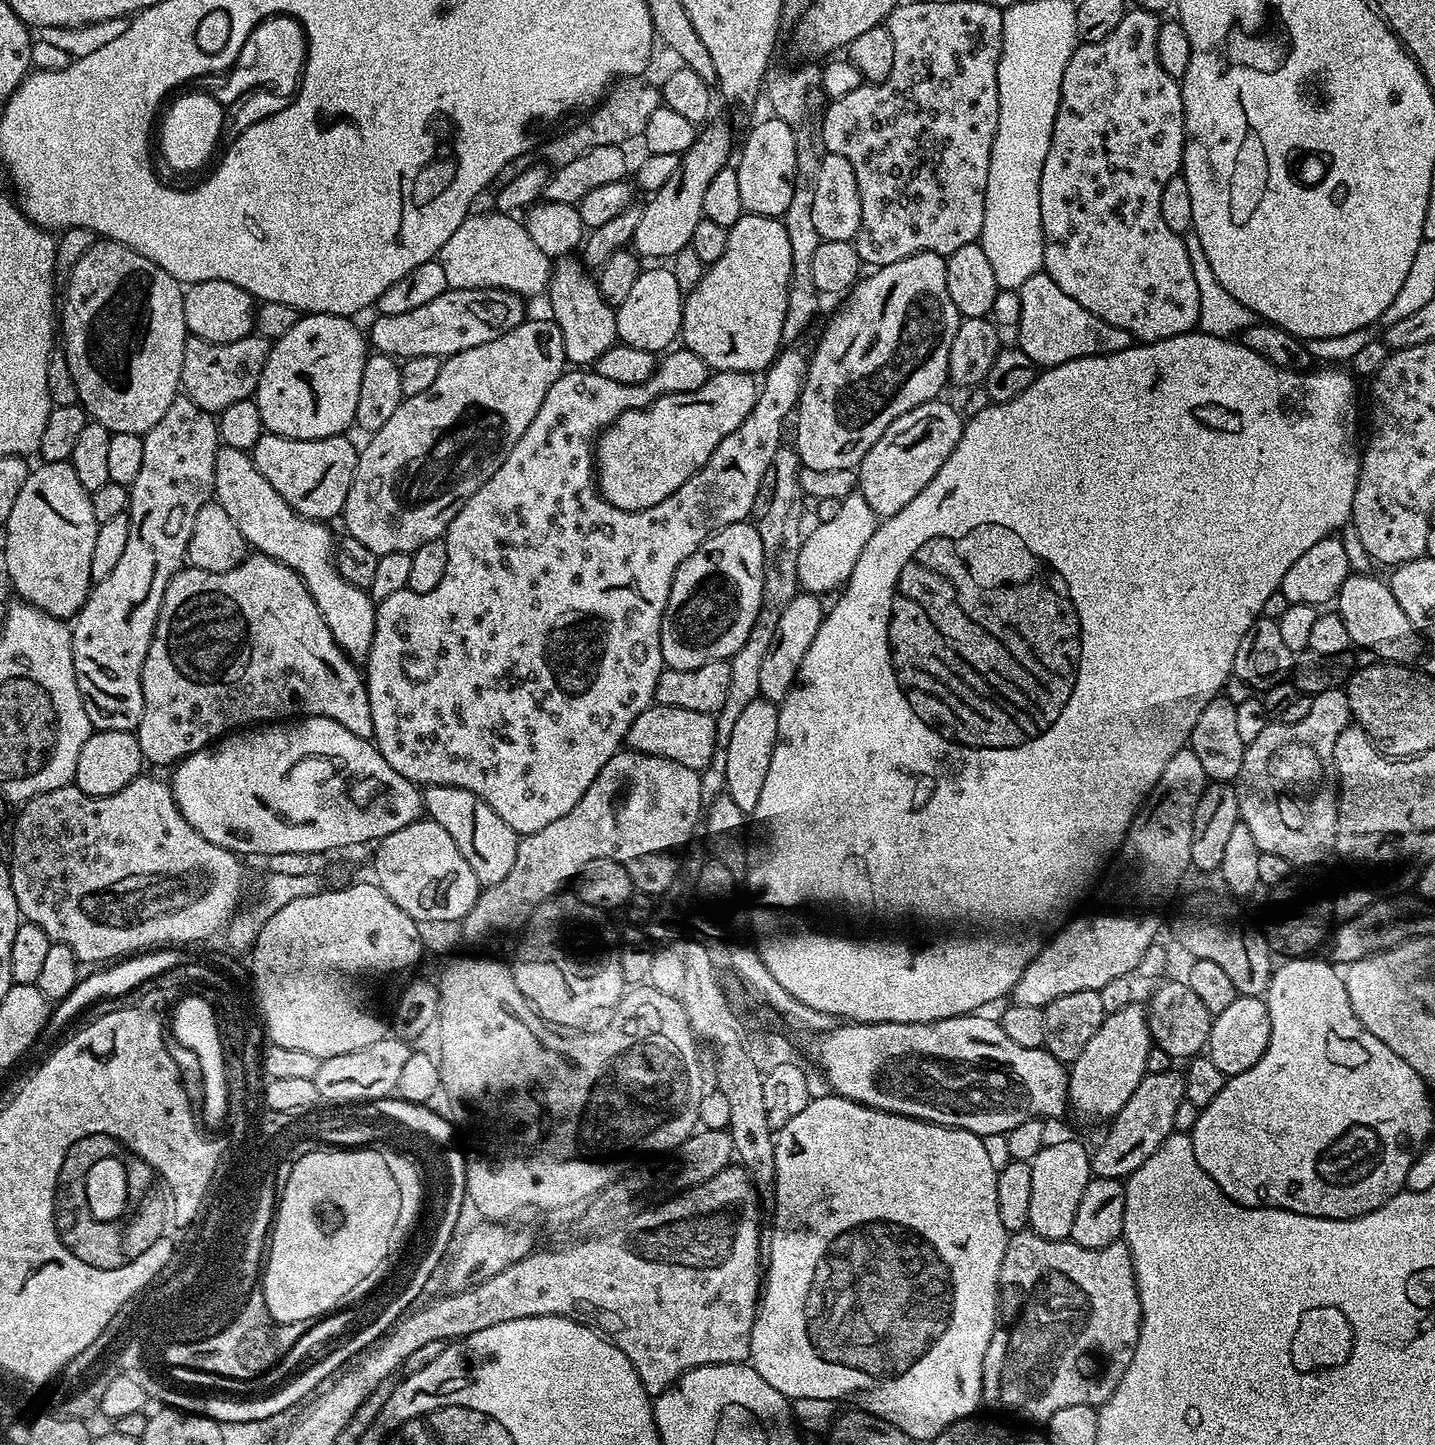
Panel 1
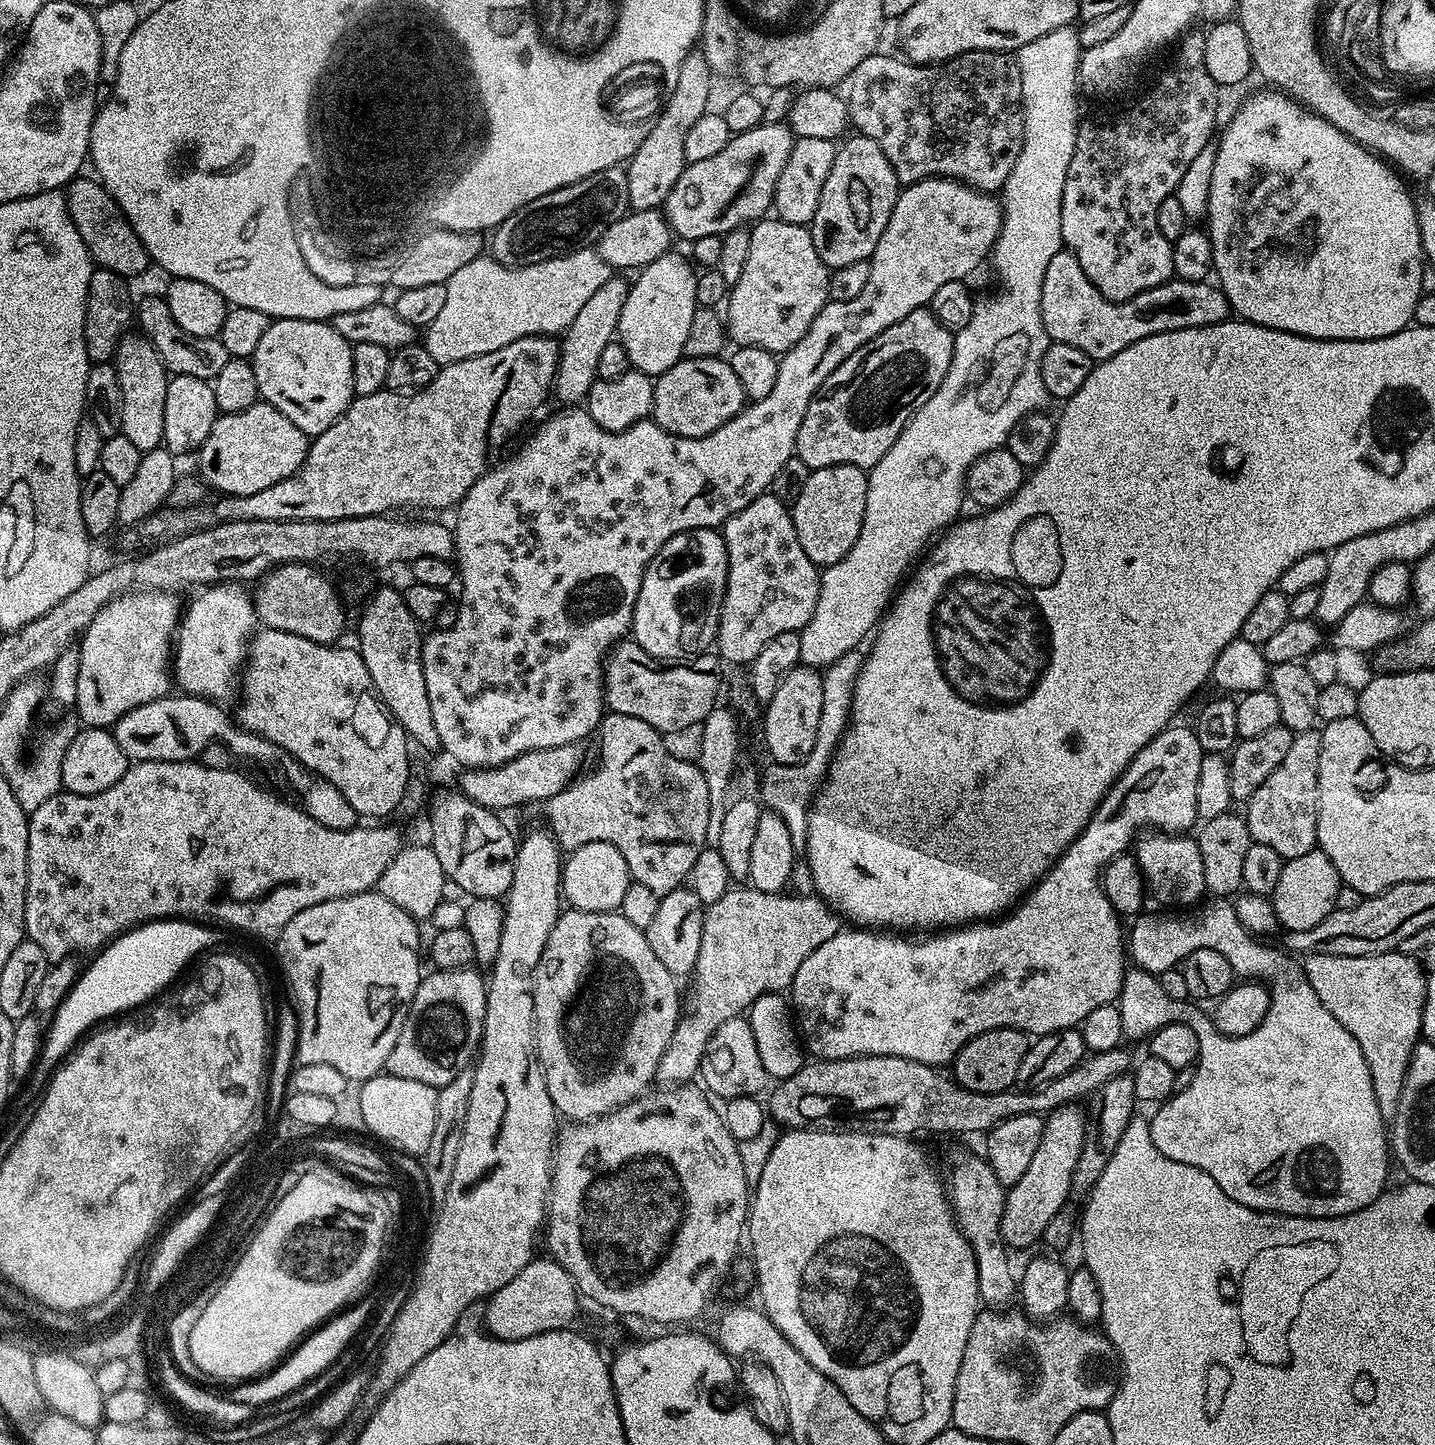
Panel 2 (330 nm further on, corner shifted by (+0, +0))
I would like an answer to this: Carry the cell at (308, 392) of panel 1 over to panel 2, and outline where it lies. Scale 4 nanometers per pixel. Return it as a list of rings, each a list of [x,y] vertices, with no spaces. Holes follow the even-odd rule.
[[[273,319],[268,325],[266,334],[262,334],[261,340],[258,341],[258,350],[254,350],[254,354],[250,359],[252,369],[254,370],[254,378],[258,378],[260,400],[266,404],[273,404],[278,411],[286,414],[286,418],[290,418],[290,422],[294,422],[294,426],[298,426],[298,430],[302,430],[310,438],[315,438],[315,436],[327,430],[346,411],[354,399],[354,393],[352,391],[352,345],[349,344],[346,338],[342,338],[342,334],[338,334],[338,330],[332,328],[331,323],[322,320]]]

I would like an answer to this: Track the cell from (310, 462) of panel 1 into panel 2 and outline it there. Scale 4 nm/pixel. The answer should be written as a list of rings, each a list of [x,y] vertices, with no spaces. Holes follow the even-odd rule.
[[[258,402],[241,412],[229,412],[217,417],[209,436],[198,449],[198,457],[200,456],[198,476],[207,487],[209,484],[210,487],[217,488],[217,493],[226,496],[258,494],[258,490],[266,490],[266,486],[274,486],[293,476],[304,465],[309,443],[310,437],[302,430],[298,430],[298,426],[294,426],[294,422],[286,418],[286,414],[278,411],[273,404]]]

